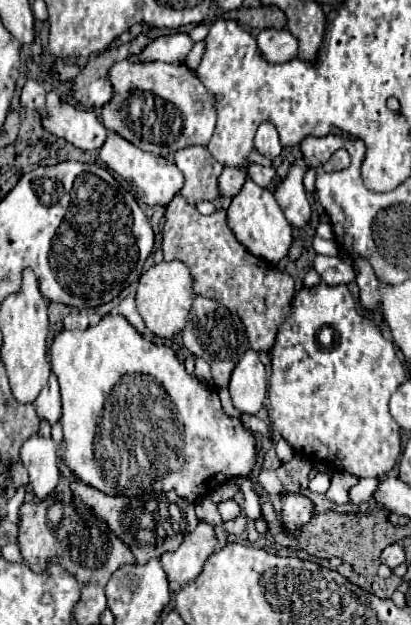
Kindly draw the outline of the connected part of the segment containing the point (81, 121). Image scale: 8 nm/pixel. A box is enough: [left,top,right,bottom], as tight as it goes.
[41,91,107,149]

